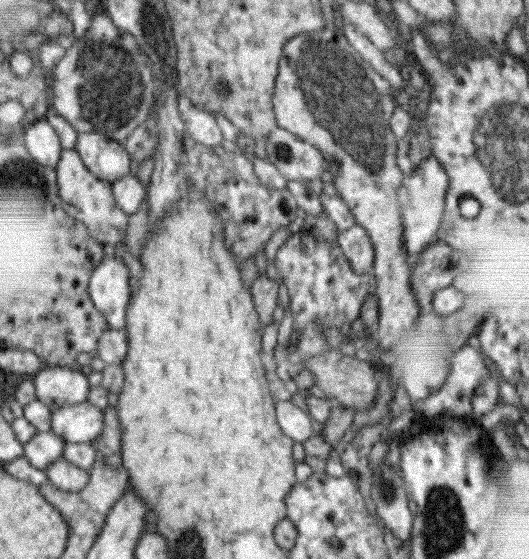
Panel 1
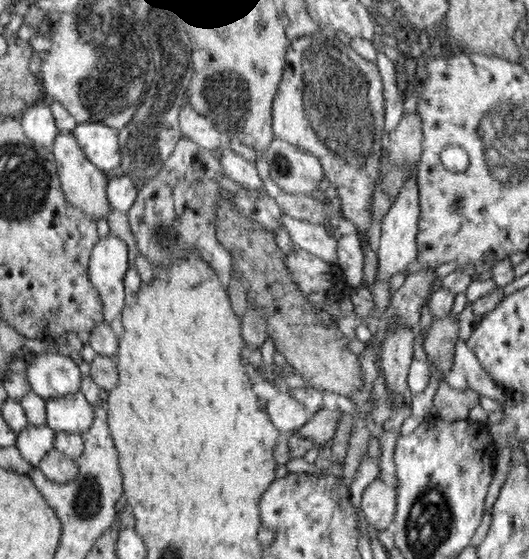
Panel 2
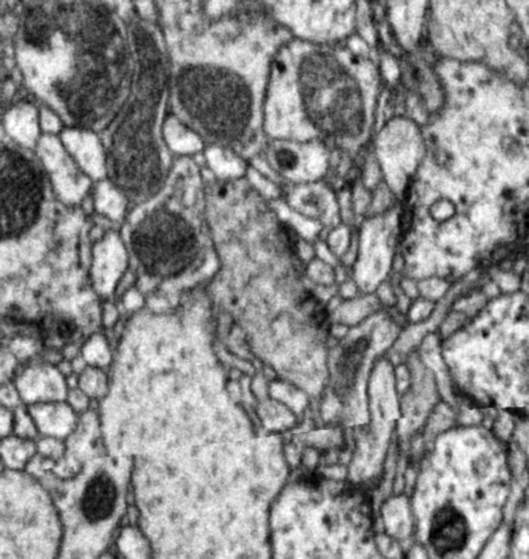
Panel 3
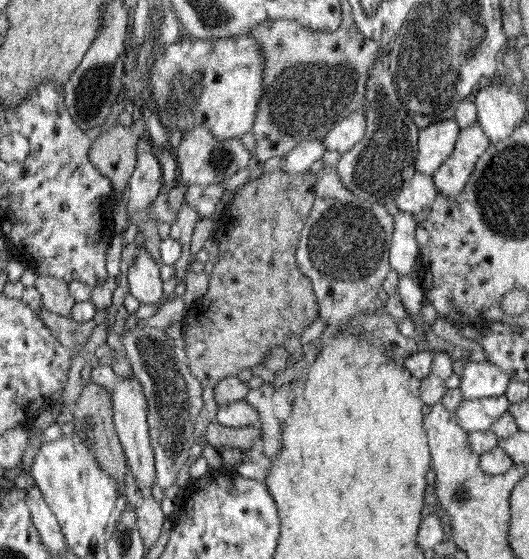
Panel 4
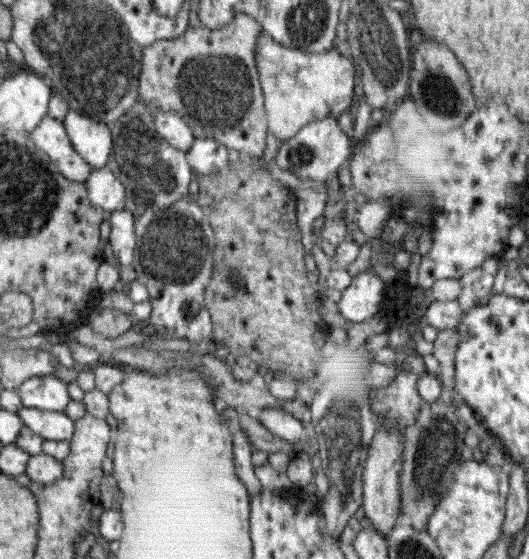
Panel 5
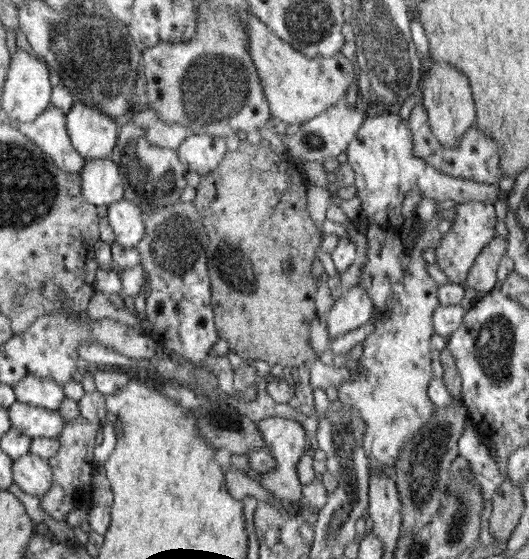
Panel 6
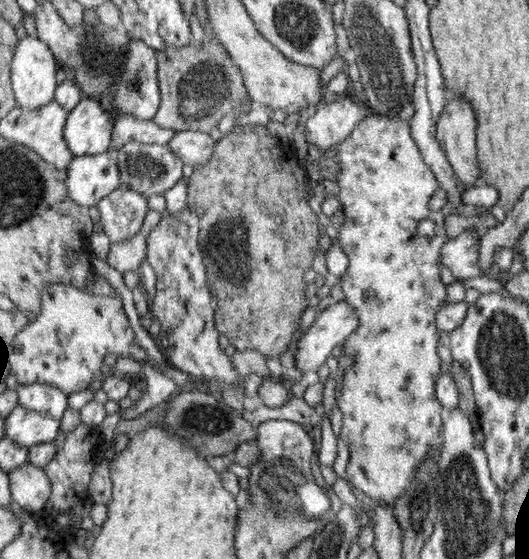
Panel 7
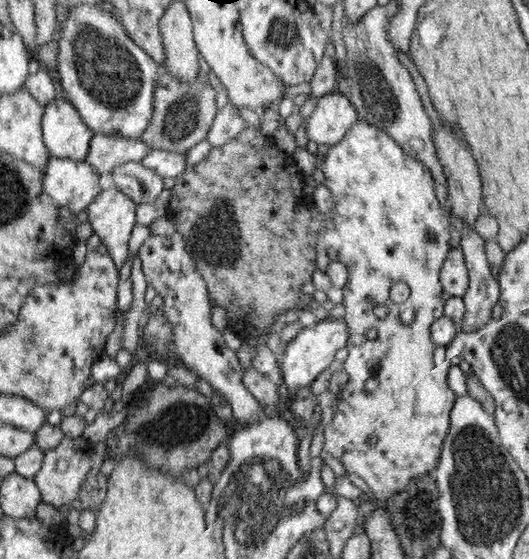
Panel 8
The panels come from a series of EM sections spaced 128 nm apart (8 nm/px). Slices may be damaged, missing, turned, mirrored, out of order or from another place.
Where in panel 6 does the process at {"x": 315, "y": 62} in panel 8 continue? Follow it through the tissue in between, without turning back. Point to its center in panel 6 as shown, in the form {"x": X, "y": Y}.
{"x": 311, "y": 20}

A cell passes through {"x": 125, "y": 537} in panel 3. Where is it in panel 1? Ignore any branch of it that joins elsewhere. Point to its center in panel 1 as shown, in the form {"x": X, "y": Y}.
{"x": 152, "y": 554}

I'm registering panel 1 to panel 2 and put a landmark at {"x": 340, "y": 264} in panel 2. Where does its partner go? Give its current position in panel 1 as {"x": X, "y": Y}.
{"x": 345, "y": 255}

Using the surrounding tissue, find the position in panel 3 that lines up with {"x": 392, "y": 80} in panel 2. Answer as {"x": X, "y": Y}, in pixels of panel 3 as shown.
{"x": 386, "y": 80}

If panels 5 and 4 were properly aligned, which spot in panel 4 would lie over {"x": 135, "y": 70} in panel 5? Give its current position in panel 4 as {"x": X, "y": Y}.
{"x": 396, "y": 72}

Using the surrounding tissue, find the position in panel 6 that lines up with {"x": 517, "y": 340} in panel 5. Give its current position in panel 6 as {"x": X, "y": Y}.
{"x": 516, "y": 342}

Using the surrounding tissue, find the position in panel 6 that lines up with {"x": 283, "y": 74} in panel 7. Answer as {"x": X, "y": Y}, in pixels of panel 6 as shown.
{"x": 291, "y": 73}

